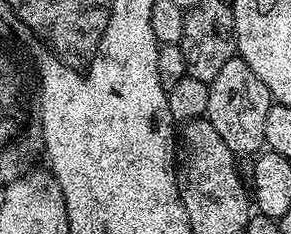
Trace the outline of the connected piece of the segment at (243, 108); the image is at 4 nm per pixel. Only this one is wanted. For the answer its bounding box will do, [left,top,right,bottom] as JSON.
[205,56,273,156]

